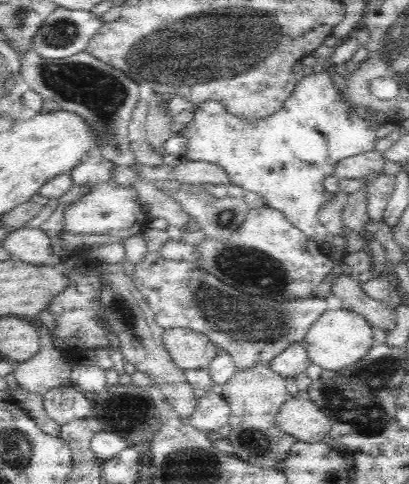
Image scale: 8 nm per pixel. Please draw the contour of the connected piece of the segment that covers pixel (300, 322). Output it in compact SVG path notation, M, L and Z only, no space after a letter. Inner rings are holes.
M159 251L148 253L132 268L132 283L148 307L155 315L155 322L165 332L171 329L185 329L210 338L218 348L226 348L232 353L237 369L245 369L255 362L270 362L290 343L304 340L309 329L320 319L327 309L326 300L320 298L305 299L288 303L272 301L240 292L236 288L221 282L216 275L209 274L200 261L182 261L163 258Z

